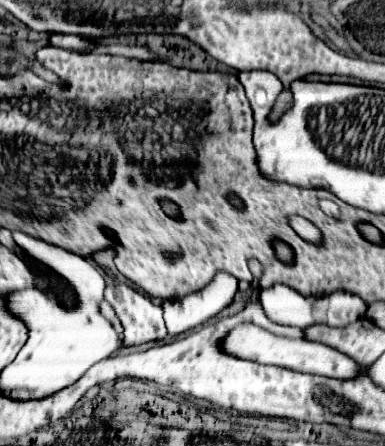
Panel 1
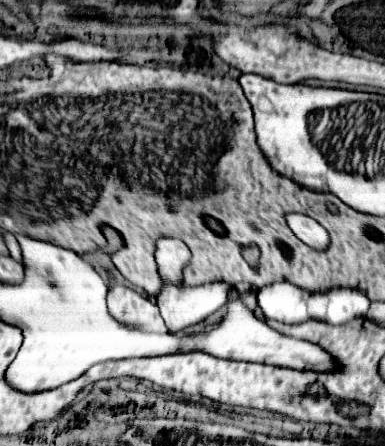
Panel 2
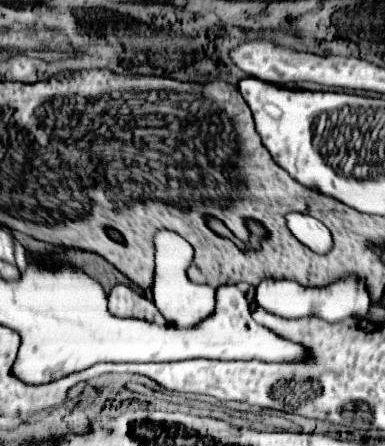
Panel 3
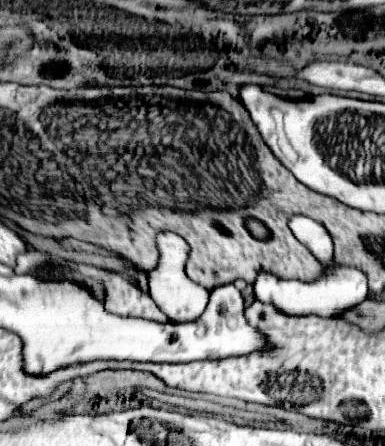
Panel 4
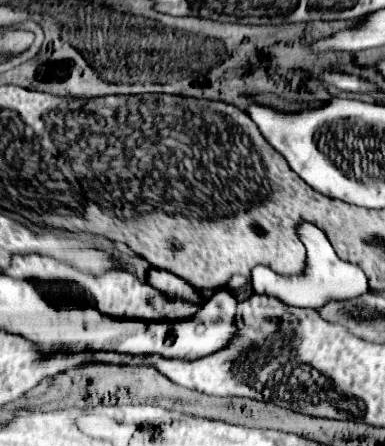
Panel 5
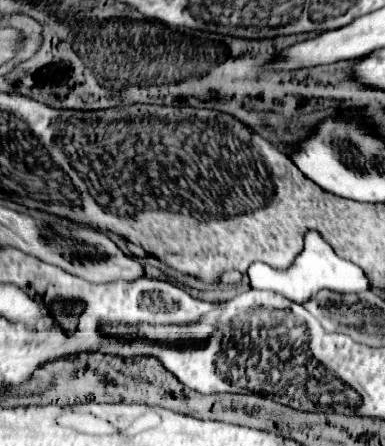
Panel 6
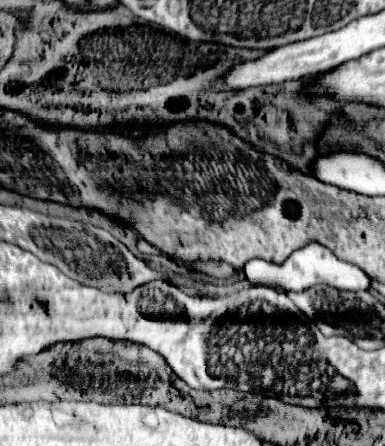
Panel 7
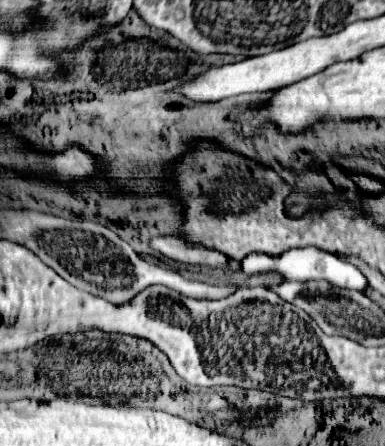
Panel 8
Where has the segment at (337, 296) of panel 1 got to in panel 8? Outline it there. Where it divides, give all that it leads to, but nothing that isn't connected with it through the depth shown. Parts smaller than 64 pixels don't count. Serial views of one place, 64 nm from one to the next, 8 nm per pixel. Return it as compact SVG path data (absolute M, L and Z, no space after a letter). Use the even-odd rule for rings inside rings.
M306 246L306 248L294 248L284 252L282 256L264 256L264 254L250 254L242 260L242 270L248 276L262 274L262 272L276 272L280 274L286 282L308 282L308 280L326 280L332 286L338 288L348 288L348 290L364 290L368 286L366 276L350 262L340 260L338 256L324 252L316 246Z

